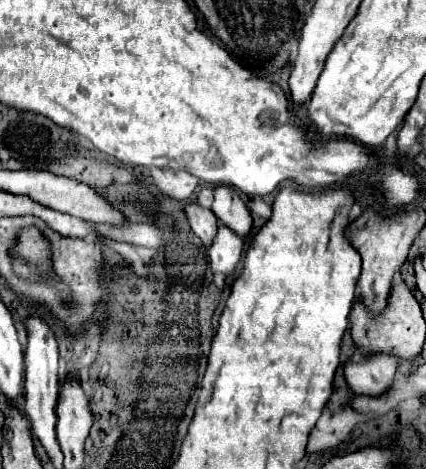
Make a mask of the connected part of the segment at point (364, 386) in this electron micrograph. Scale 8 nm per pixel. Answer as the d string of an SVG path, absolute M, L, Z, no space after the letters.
M372 355L372 359L350 359L344 365L344 377L354 393L380 395L384 393L396 375L396 357Z

